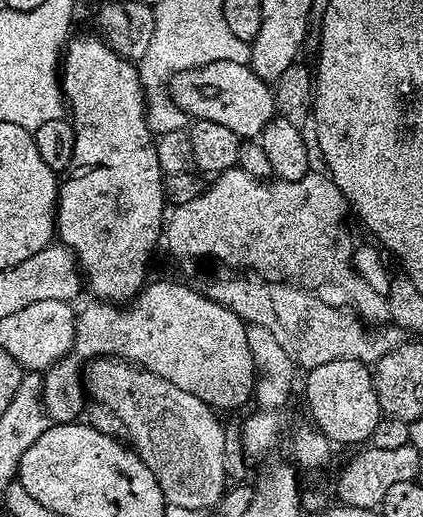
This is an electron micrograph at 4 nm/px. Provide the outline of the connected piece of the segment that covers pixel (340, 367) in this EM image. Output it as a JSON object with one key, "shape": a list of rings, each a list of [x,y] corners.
{"shape":[[[335,359],[308,370],[305,381],[305,401],[309,404],[312,424],[334,446],[368,442],[382,419],[377,392],[373,386],[370,366],[355,359]]]}

